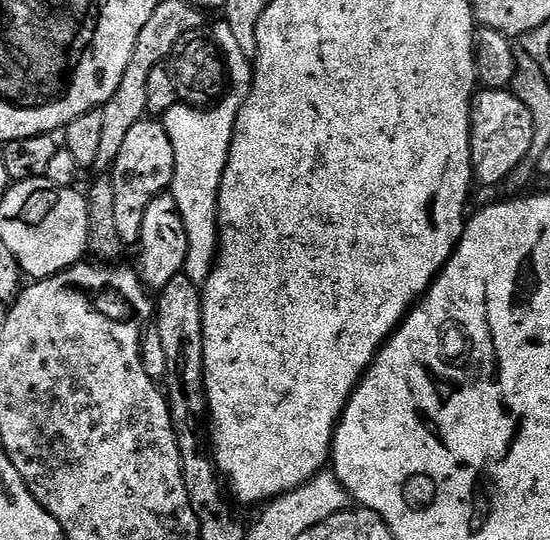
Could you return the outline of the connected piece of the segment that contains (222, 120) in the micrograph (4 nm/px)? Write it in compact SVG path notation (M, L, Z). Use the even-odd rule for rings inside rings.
M220 21L213 30L213 38L227 68L229 86L214 105L193 107L189 103L176 101L161 117L163 127L173 141L175 172L169 194L177 201L181 221L185 221L187 234L187 256L184 272L197 284L204 284L211 276L215 256L219 250L219 190L225 165L229 161L229 149L235 136L239 110L251 88L252 60L235 40L231 24Z

